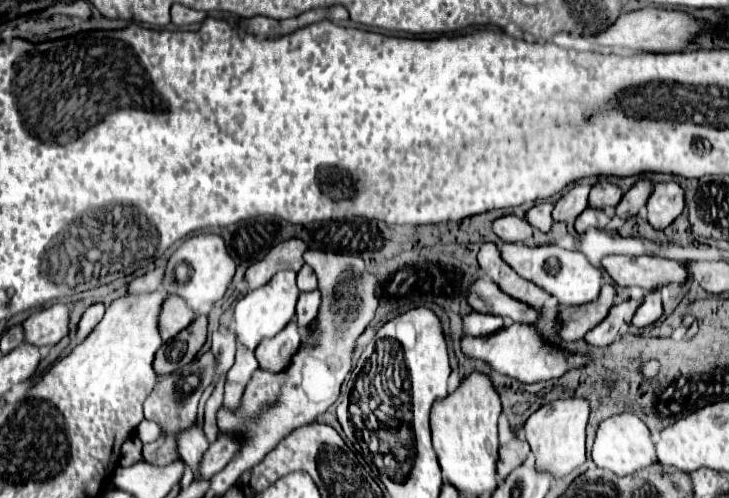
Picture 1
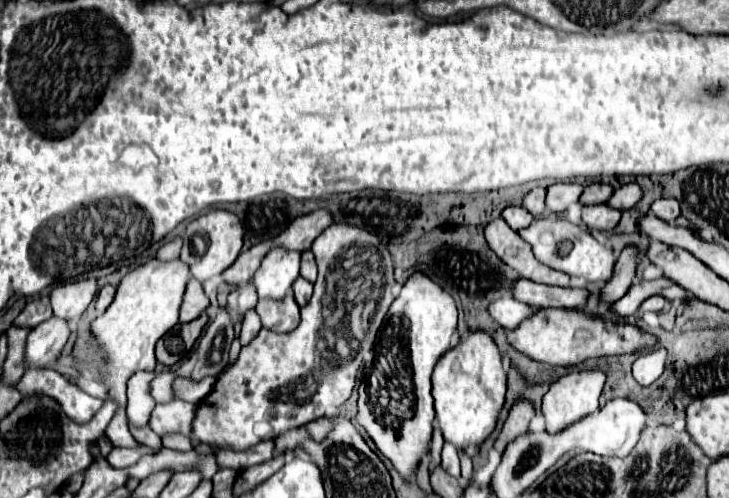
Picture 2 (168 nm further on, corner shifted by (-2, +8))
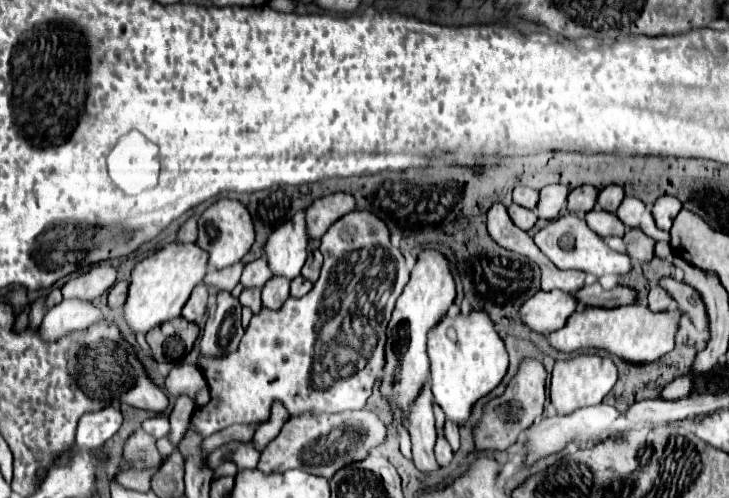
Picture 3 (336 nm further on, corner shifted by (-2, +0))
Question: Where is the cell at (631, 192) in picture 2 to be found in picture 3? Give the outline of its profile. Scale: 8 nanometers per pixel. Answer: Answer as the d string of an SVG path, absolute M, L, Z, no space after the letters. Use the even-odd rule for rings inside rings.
M606 186L604 190L600 190L598 194L598 208L606 210L606 212L616 212L616 208L620 206L624 198L624 190L620 186Z

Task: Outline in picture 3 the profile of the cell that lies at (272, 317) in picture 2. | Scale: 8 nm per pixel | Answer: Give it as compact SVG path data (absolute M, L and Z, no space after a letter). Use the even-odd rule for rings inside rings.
M272 276L262 288L262 304L268 308L278 308L290 296L290 282L284 276Z

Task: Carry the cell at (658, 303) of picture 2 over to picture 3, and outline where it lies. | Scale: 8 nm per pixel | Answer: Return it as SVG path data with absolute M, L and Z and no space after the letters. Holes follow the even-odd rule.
M652 284L648 294L648 304L650 304L650 310L668 310L668 306L672 304L672 296L666 294L666 290L660 288L658 284Z

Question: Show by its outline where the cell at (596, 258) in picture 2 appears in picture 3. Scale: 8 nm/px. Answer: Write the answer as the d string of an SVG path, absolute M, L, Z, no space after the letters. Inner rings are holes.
M572 212L552 220L546 228L542 228L534 236L534 242L560 270L574 268L574 270L582 270L586 274L600 278L604 274L626 274L632 268L632 260L628 254L620 254L612 250L596 232L588 228L588 224L582 218L578 218Z

